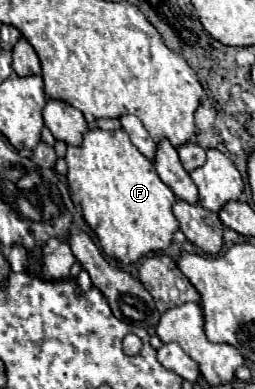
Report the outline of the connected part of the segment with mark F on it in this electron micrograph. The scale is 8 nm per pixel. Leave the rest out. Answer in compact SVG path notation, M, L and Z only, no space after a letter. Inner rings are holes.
M118 128L112 132L88 130L80 146L68 146L68 186L78 194L84 220L94 230L102 250L122 264L130 264L148 252L166 250L178 220L172 214L174 192L160 180L150 158L146 158Z

